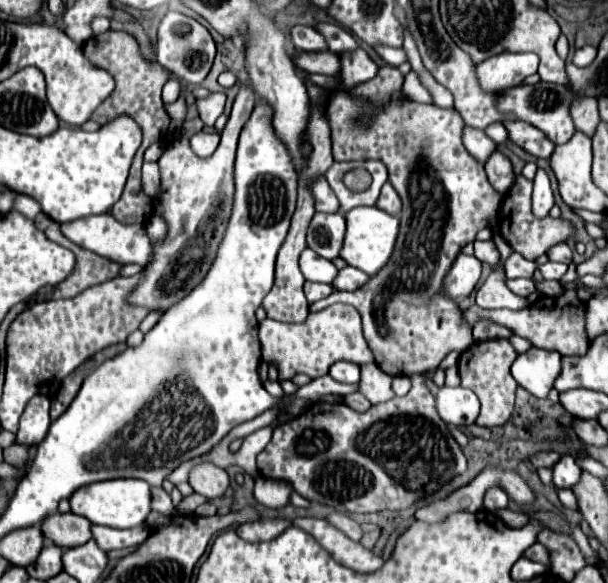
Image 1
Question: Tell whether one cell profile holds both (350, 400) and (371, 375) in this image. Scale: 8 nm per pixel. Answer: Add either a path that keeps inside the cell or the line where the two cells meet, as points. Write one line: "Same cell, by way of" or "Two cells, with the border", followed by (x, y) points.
Two cells, with the border (359, 392), (362, 393), (362, 395), (364, 395), (364, 397), (366, 397), (368, 401), (370, 401), (371, 405)

